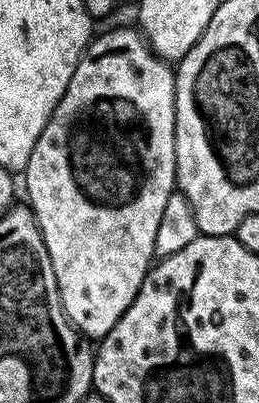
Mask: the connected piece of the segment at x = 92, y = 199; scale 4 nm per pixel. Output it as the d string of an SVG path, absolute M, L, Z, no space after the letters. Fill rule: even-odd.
M115 27L104 35L96 34L88 43L87 50L79 58L77 69L73 69L73 77L69 77L69 89L65 89L57 109L53 109L41 137L37 137L33 157L29 157L29 165L25 172L27 195L31 198L29 206L35 212L35 220L39 222L45 249L49 249L49 261L53 265L61 305L76 331L91 341L106 337L109 329L117 325L125 309L129 309L133 297L137 297L156 258L155 242L161 212L165 209L165 201L169 201L169 197L177 187L175 182L175 72L168 60L160 59L152 51L151 44L144 39L142 30L132 27Z

